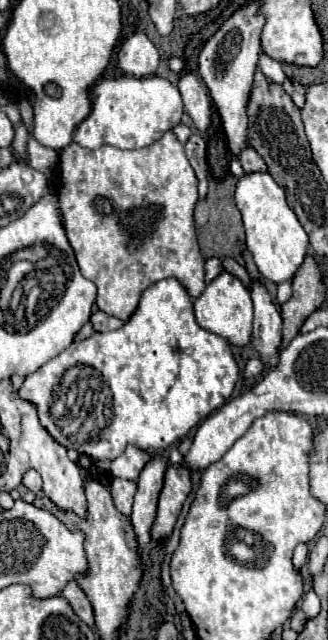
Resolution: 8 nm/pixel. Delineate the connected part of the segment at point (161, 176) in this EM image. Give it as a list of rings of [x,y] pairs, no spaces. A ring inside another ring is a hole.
[[[168,130],[154,144],[140,150],[120,150],[114,146],[102,146],[98,150],[88,150],[72,142],[60,152],[58,160],[60,184],[56,186],[58,208],[62,214],[62,224],[70,246],[74,248],[76,262],[84,278],[92,280],[98,288],[96,306],[120,320],[128,320],[138,306],[142,292],[162,278],[176,278],[196,300],[206,288],[204,265],[200,256],[196,232],[194,232],[194,208],[198,202],[198,178],[184,154],[184,146],[178,142],[176,134]],[[96,198],[106,198],[112,204],[110,214],[100,214],[96,210]],[[132,222],[140,222],[138,230]]]

